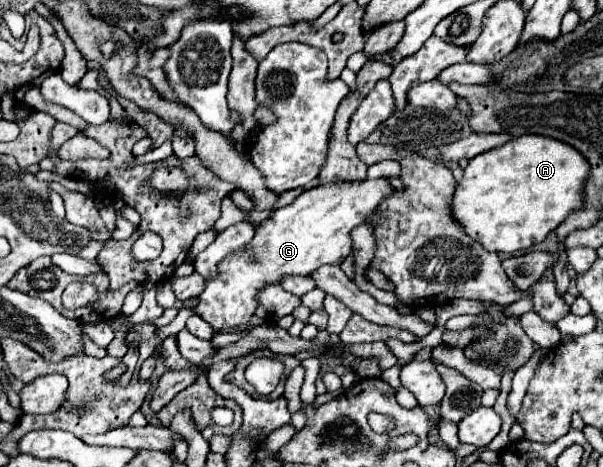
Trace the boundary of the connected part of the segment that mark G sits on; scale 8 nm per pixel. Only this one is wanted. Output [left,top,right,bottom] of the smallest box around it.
[193,179,393,331]

